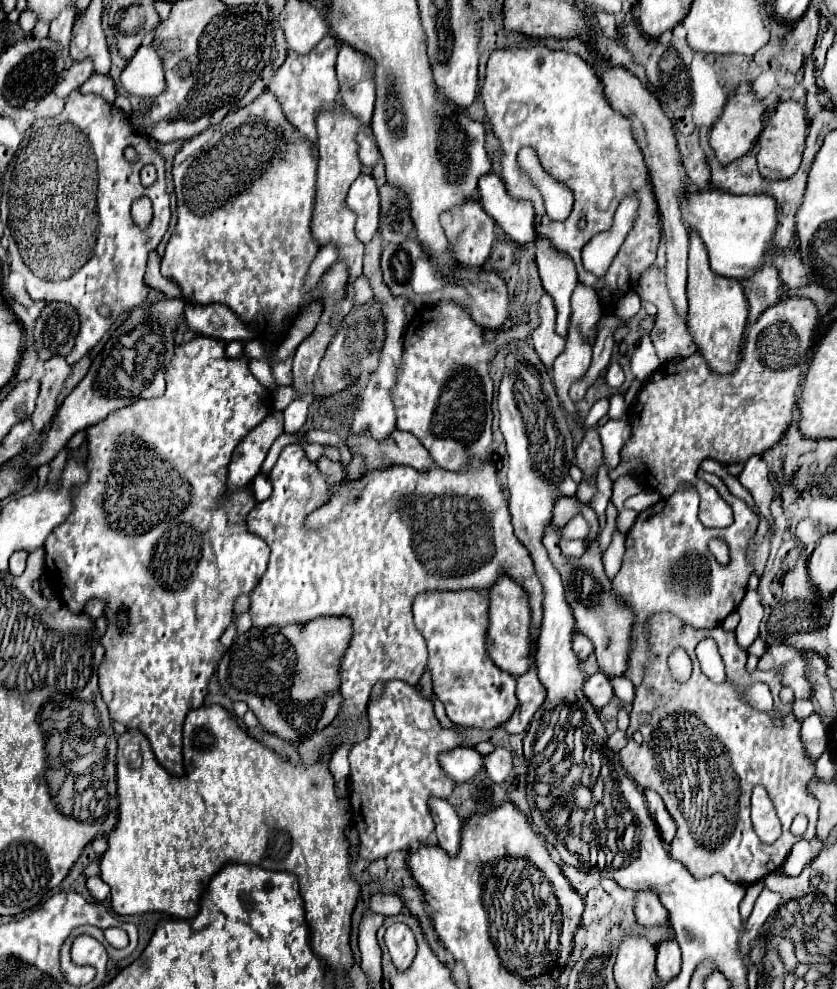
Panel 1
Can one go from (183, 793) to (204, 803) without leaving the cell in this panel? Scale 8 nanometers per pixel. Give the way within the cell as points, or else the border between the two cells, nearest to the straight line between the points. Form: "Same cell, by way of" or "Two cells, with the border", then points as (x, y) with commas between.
Same cell, by way of (193, 800)

